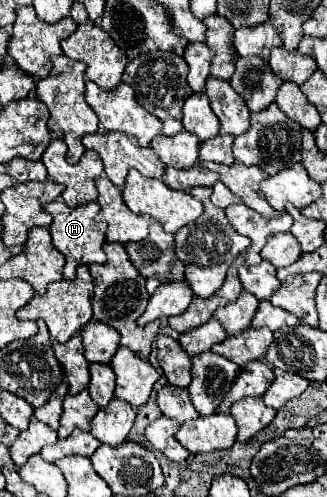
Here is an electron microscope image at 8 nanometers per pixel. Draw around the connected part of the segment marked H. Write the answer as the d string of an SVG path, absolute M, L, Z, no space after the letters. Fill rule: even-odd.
M51 201L43 209L49 215L53 215L53 223L51 223L49 231L51 231L53 245L65 255L65 261L67 261L65 269L63 269L65 279L73 279L75 277L75 269L79 265L91 265L91 263L103 263L103 261L107 261L103 249L101 249L103 243L105 243L107 223L105 221L95 221L95 217L99 213L99 205L97 203L67 207L63 201Z

